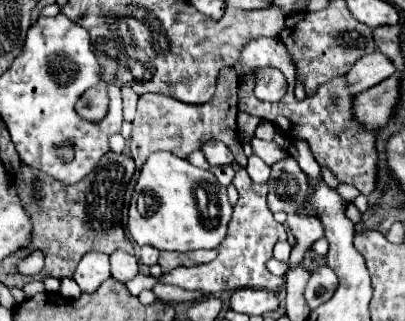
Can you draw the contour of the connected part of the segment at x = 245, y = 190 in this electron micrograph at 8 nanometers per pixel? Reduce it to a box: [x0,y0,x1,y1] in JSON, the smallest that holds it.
[126,168,288,296]

